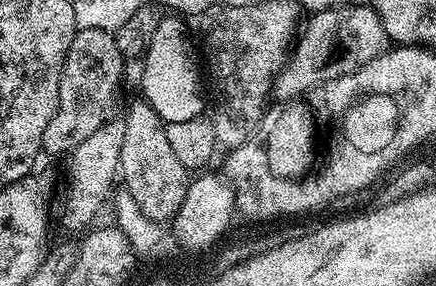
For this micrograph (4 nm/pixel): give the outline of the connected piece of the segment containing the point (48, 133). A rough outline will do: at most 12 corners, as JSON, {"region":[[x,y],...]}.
{"region":[[74,32],[45,154],[115,118],[124,58],[111,32]]}

